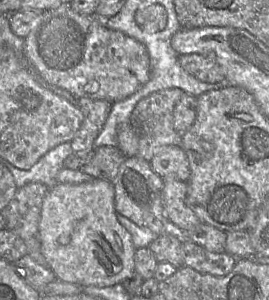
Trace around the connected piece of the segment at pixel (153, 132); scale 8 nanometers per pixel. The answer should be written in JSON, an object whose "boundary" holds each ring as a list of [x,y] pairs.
{"boundary":[[[179,88],[165,89],[136,104],[129,122],[139,133],[138,157],[150,161],[159,148],[180,146],[181,134],[174,128],[173,111],[184,93]]]}

